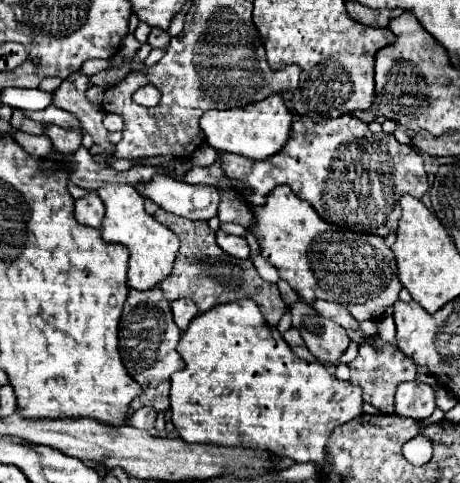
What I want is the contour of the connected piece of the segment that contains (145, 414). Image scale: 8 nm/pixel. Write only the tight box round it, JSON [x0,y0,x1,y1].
[127,409,161,435]

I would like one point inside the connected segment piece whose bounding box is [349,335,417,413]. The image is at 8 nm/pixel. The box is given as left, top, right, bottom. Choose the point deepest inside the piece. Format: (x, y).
(378, 369)

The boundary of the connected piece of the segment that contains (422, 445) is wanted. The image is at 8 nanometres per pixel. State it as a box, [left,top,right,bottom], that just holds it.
[402,434,432,466]

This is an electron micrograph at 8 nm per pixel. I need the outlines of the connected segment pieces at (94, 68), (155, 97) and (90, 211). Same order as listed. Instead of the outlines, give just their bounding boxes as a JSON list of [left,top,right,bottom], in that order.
[[81,59,111,77],[133,84,161,107],[75,193,105,229]]

